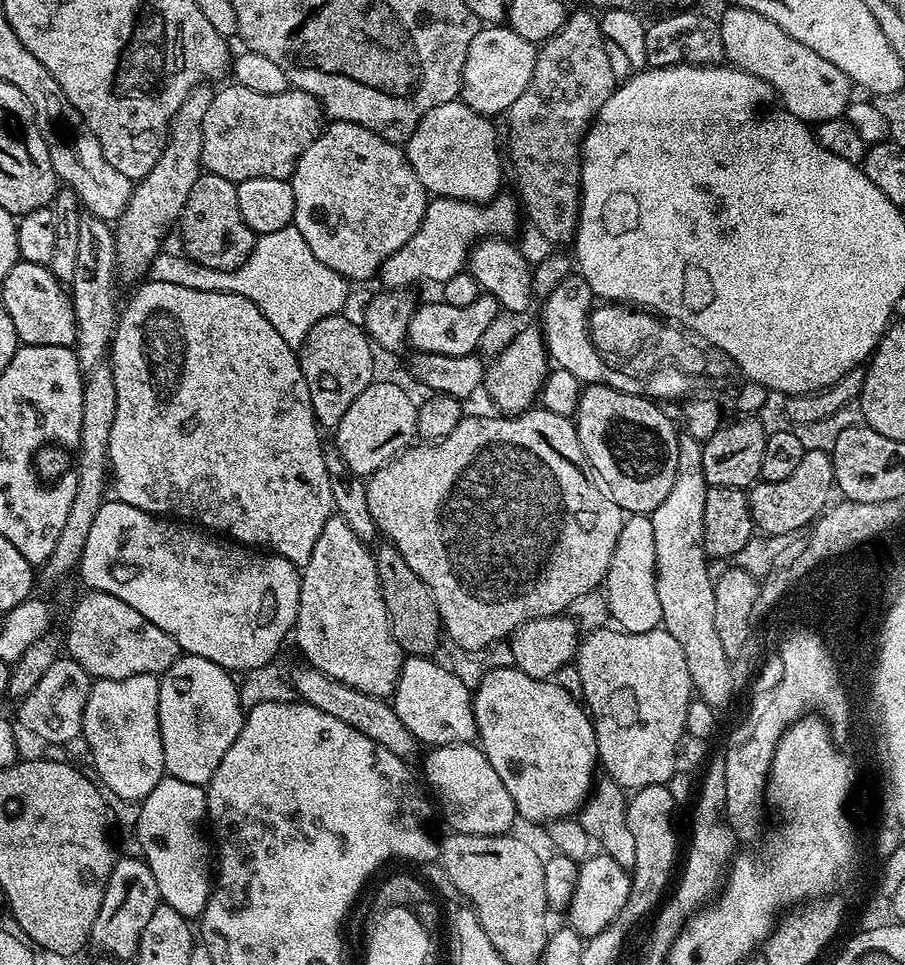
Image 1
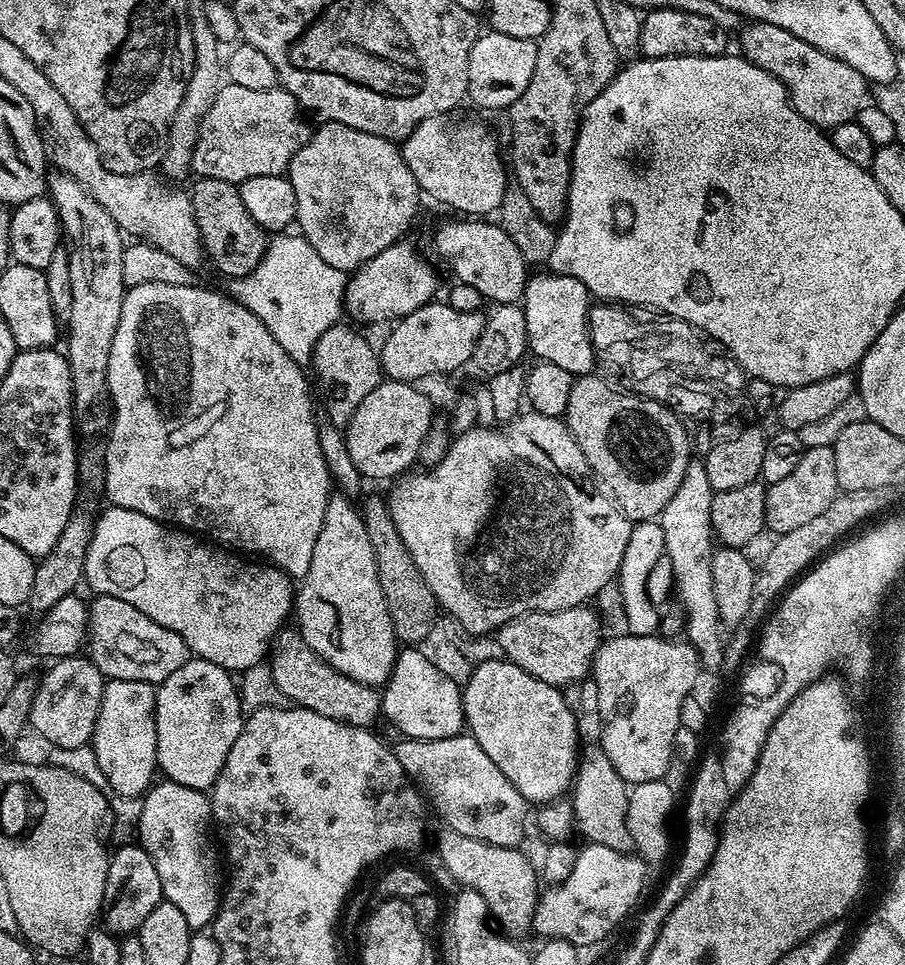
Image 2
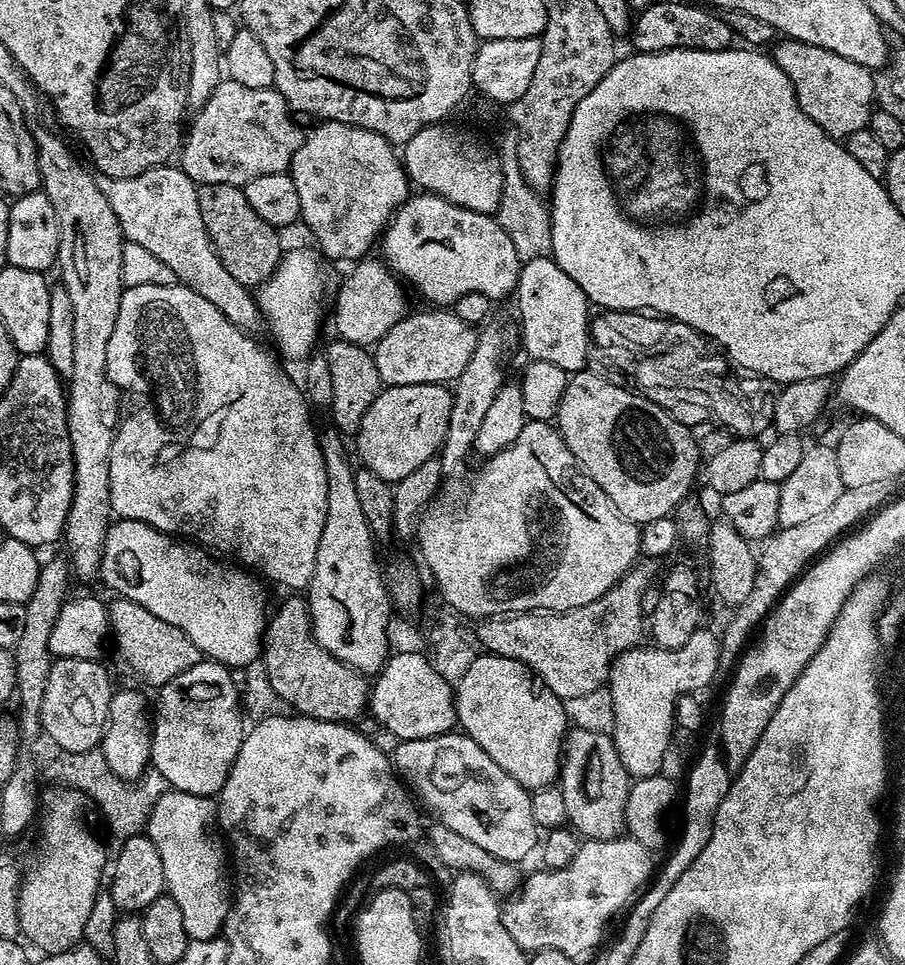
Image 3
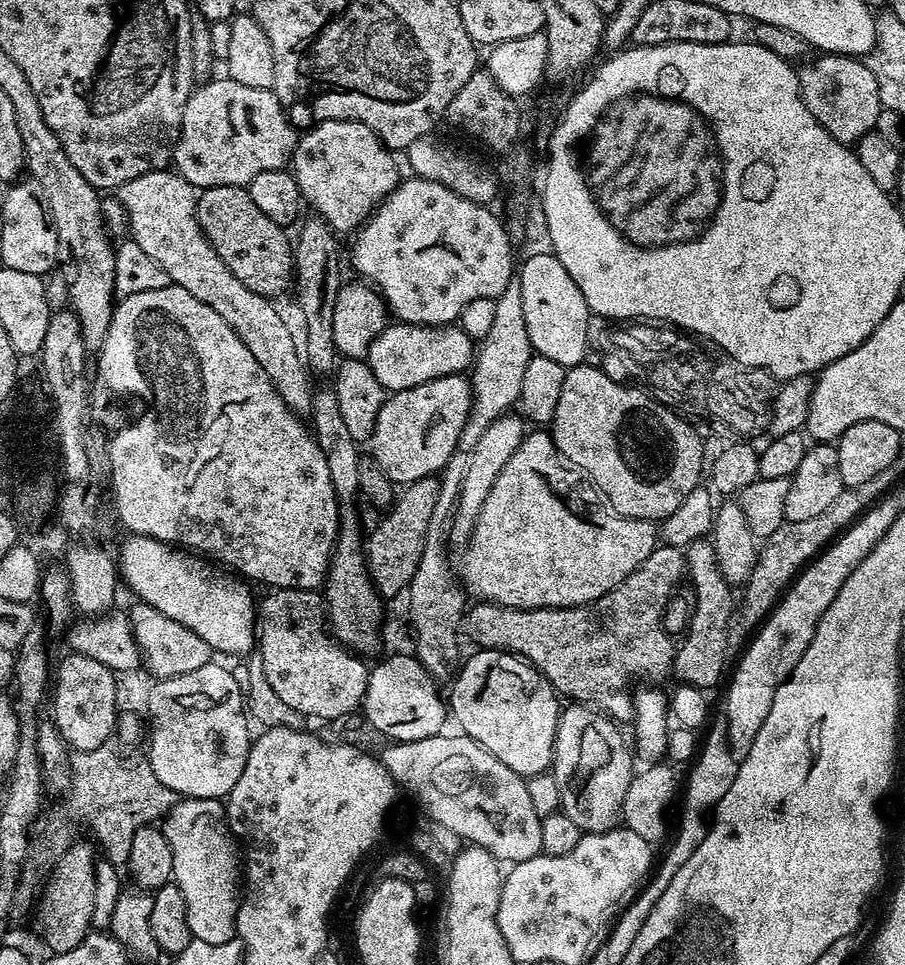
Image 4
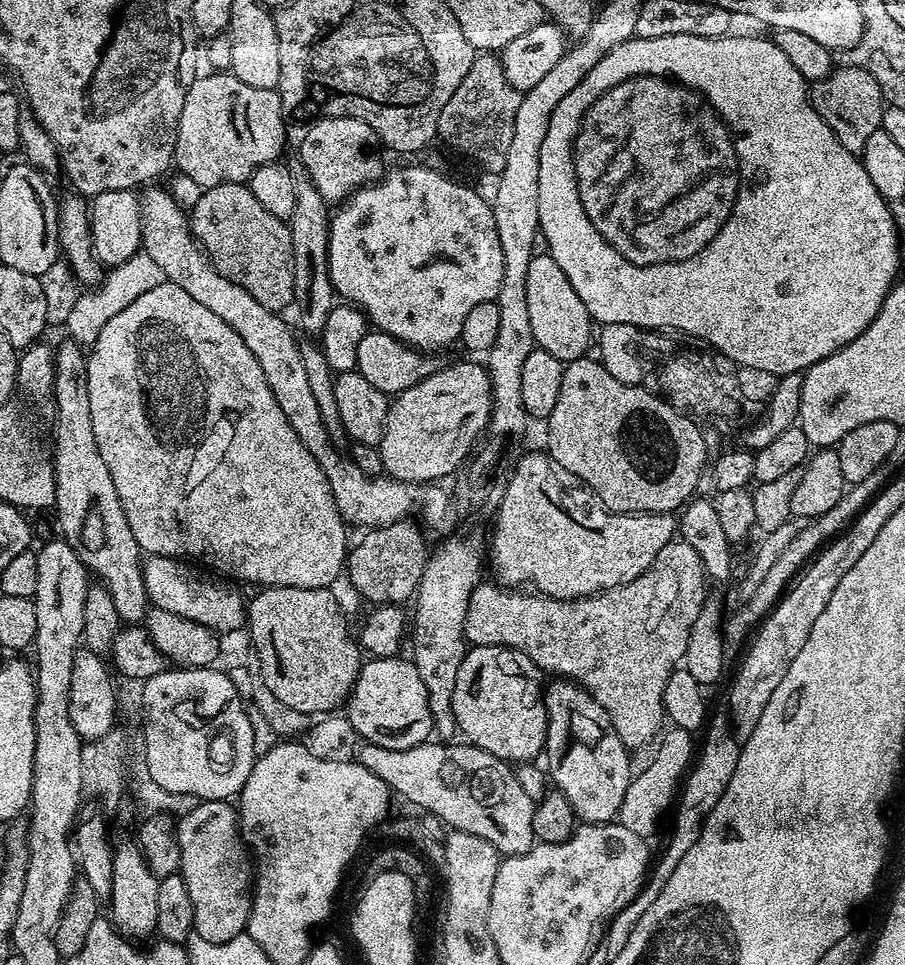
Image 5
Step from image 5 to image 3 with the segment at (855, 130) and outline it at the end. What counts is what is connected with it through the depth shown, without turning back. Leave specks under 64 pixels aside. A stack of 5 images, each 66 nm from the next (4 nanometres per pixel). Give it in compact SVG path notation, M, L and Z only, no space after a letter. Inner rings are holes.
M791 38L777 39L770 55L782 74L790 78L798 106L802 106L826 134L847 138L854 130L869 127L876 98L873 73L869 69L858 62L850 62L850 58L842 58L842 54L834 54L834 50Z

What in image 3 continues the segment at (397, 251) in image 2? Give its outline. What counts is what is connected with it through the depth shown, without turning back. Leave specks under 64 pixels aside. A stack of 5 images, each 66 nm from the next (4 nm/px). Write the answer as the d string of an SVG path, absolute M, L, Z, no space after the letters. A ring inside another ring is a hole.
M381 259L357 261L338 288L334 300L334 326L337 337L354 345L373 347L409 313L405 287Z

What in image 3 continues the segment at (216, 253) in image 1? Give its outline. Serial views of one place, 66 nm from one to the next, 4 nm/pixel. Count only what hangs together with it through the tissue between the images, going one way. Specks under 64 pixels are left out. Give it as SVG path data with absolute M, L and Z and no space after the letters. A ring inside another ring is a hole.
M239 184L199 185L198 206L202 210L202 222L210 234L210 242L226 270L249 288L255 289L264 284L278 266L282 255L281 233L270 226L246 202L246 194Z

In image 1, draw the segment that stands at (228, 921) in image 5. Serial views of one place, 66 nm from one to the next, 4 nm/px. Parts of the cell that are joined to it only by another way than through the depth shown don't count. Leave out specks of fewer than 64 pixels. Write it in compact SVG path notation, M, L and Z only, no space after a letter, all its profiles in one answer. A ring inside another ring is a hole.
M166 774L160 779L158 786L154 786L154 790L150 790L150 794L146 794L146 798L139 801L138 808L140 813L136 816L136 840L140 843L139 851L142 853L142 858L150 866L150 874L154 874L154 882L158 882L161 901L178 910L178 914L182 914L190 922L195 921L204 913L204 907L214 887L214 868L210 863L210 840L206 835L207 791L199 784L182 782L182 778Z

